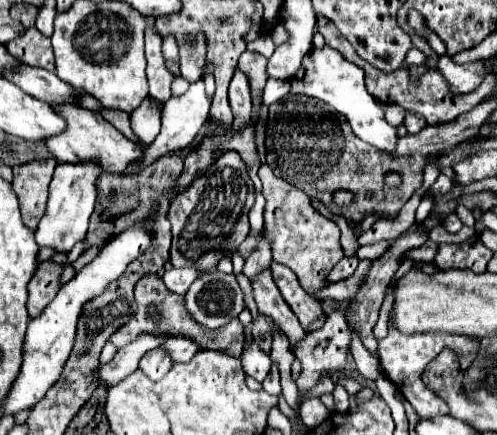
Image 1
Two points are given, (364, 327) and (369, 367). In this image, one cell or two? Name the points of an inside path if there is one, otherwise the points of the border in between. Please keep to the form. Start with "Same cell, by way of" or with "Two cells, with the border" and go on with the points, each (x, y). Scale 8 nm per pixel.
Two cells, with the border (352, 328), (356, 330), (356, 332), (358, 332), (358, 334), (360, 335), (362, 344), (365, 346), (365, 349), (367, 349), (369, 353), (376, 355)

